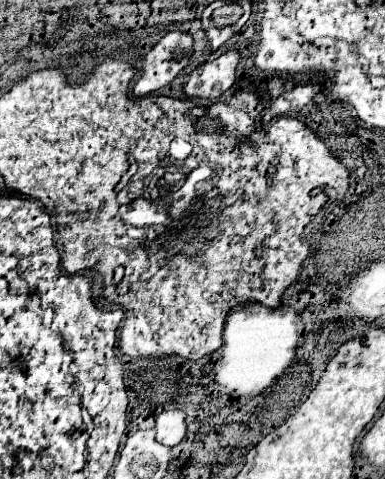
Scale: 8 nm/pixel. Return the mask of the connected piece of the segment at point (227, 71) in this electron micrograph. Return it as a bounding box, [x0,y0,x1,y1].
[183,50,239,100]

